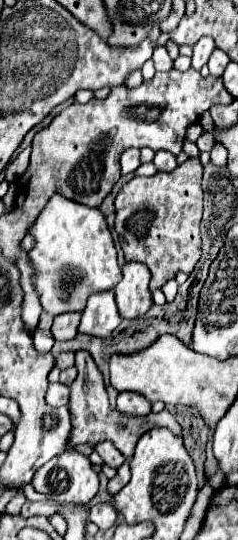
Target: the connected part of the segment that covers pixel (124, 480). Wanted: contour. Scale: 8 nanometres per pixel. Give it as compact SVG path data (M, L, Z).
M125 461L125 463L117 469L117 475L109 481L109 485L107 485L109 493L111 493L111 495L119 493L119 491L129 483L129 479L131 479L131 471L129 471L129 463Z

